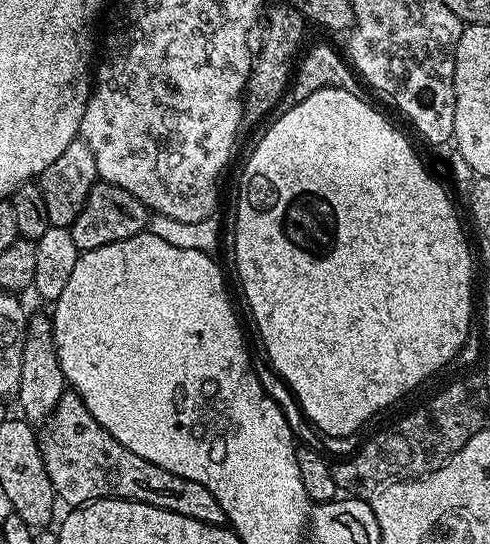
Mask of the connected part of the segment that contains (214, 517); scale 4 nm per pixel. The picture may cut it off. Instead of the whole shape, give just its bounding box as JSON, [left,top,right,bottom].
[39,392,225,526]

